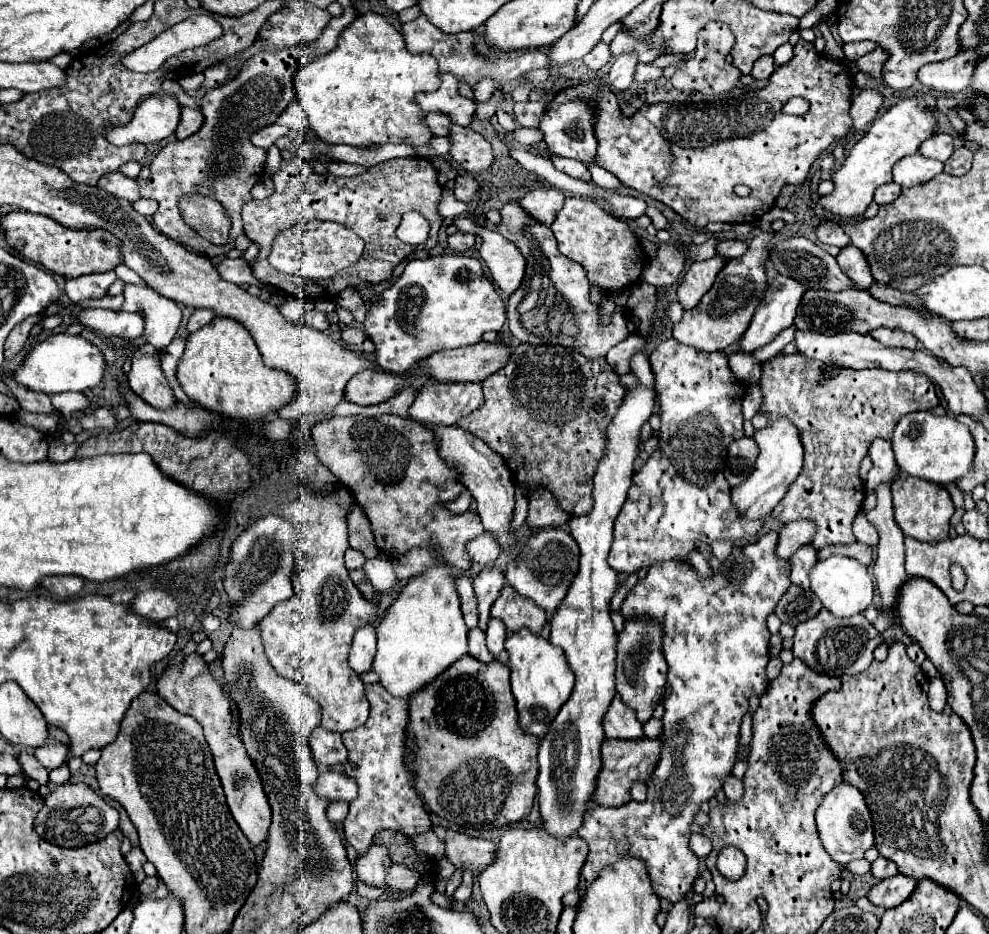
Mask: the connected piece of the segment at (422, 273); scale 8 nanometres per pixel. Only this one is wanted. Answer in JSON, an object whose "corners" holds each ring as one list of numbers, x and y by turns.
{"corners":[[462,253,432,255,426,259,412,259,402,271,400,279,392,283,386,291,380,293,378,301,370,305,368,317,364,321,364,331,368,339,376,347,376,363,394,373,404,373,420,359,432,355,434,351,456,349,464,345,474,345,482,341,486,331,500,331,506,321,506,305,502,297,496,293,494,283,484,277,484,265,476,257,468,257]]}

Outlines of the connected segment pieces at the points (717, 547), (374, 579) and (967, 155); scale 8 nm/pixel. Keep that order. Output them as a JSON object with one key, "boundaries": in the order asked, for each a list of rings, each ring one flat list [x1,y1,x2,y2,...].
{"boundaries":[[[716,541,714,545,712,545,712,553,714,553,714,557,722,563,722,561,726,561,728,559,728,555,732,553,732,543,730,541]],[[368,559,364,565,364,571,366,571,366,577,370,579,370,583,374,585,374,589,380,593,392,591,398,585,394,567,386,559]],[[956,148,944,163,944,172,953,176,966,174,972,167,973,153,965,148]]]}

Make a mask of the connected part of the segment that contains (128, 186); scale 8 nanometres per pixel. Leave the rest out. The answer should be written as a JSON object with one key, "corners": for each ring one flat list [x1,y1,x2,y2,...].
{"corners":[[120,171,104,175,98,181,98,187,108,191,114,197,120,197,120,199,126,199,126,201,132,201,132,203,140,199,140,189,138,189,136,179,130,179,126,175,122,175]]}

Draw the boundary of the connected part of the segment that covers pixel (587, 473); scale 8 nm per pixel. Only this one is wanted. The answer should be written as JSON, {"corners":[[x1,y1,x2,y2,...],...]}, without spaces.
{"corners":[[520,343,508,363,482,383,486,397,482,409,462,417,456,425,480,437,490,449,502,455,514,479,526,491,538,487,550,489,568,515,588,515,592,509,592,475,596,473,596,463,604,457,606,427,626,395,626,387,620,383,618,373,608,367,606,359,590,361,576,349]]}

